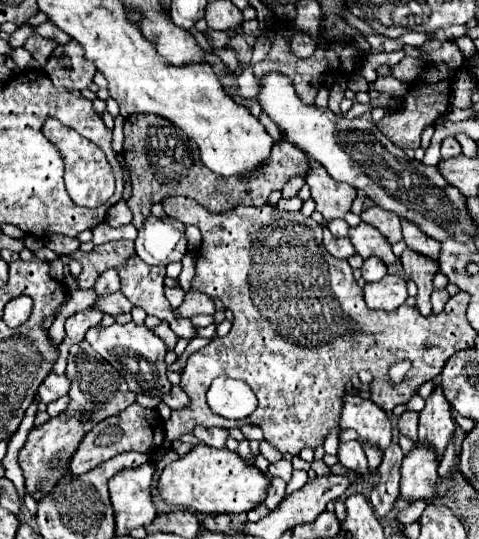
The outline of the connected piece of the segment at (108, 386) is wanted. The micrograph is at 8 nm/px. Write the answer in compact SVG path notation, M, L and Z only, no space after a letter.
M81 340L71 348L69 364L67 364L67 378L71 380L71 402L65 412L51 418L41 426L33 426L25 446L19 450L19 466L27 478L27 490L35 500L45 498L53 492L59 478L69 472L69 462L77 452L79 442L85 434L107 416L115 416L123 412L127 406L135 402L135 394L129 392L123 376L103 360L87 340Z

